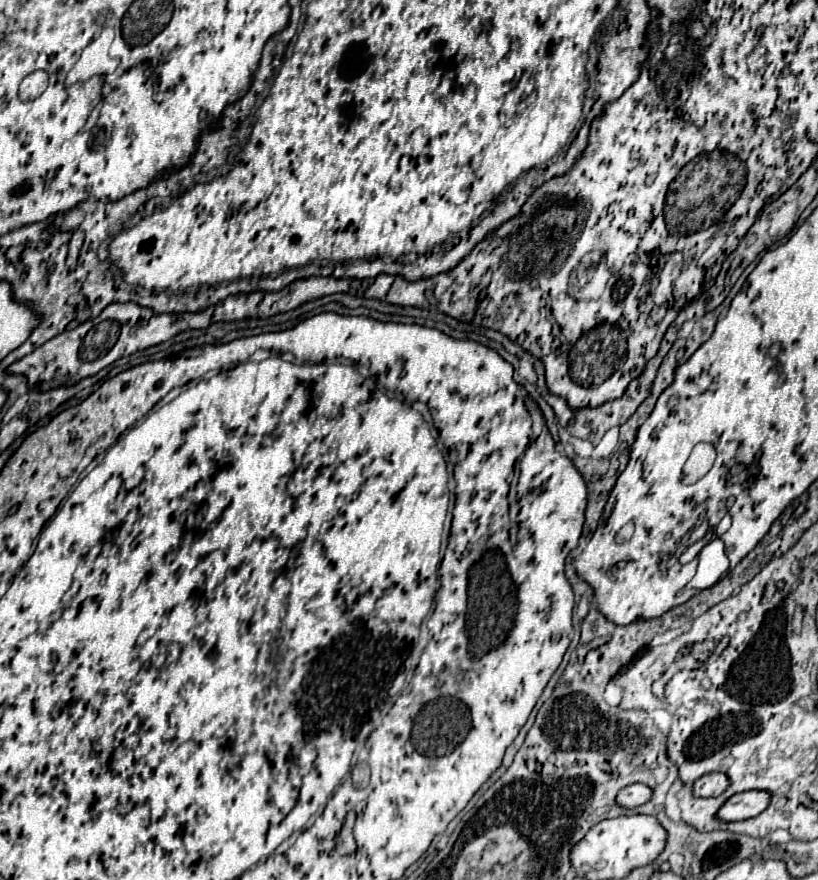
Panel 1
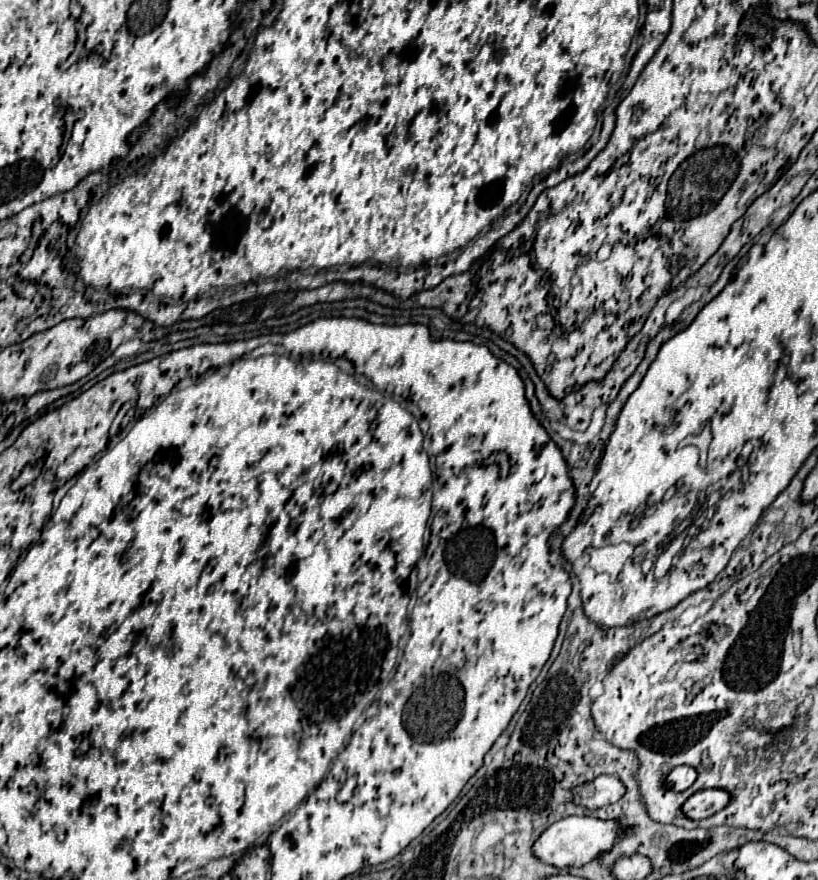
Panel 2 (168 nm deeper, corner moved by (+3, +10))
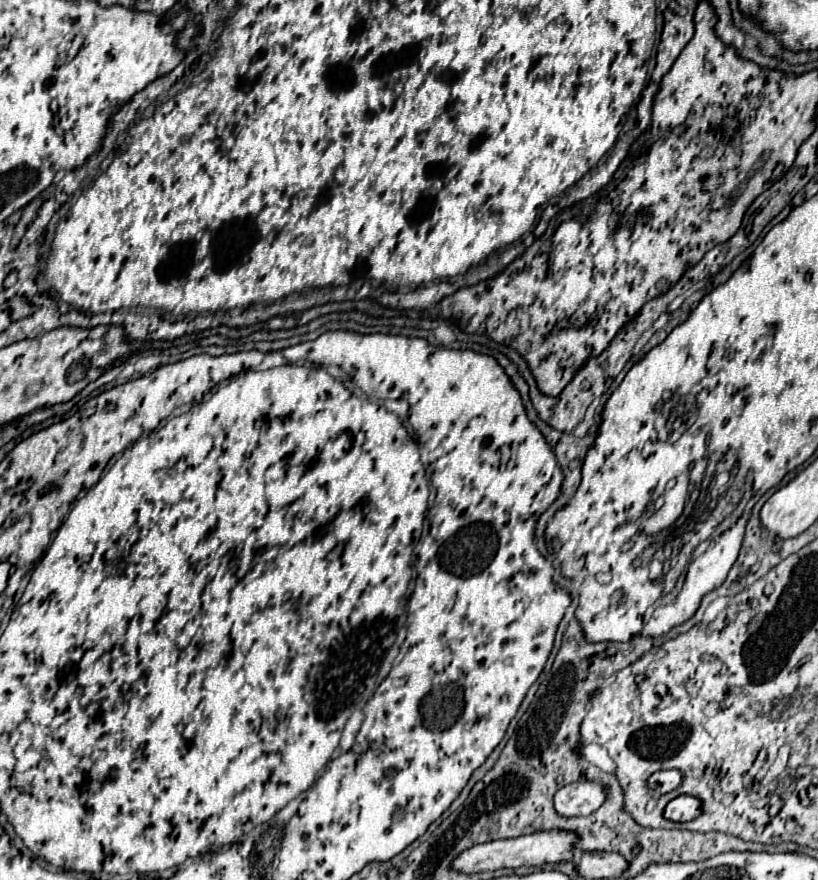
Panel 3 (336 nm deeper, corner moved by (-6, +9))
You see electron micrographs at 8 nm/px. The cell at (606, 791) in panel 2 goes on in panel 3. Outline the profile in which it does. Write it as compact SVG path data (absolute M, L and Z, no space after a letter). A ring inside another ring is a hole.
M577 781L561 787L555 797L553 797L553 807L557 815L589 815L593 813L599 805L603 805L605 793L603 785L595 781Z

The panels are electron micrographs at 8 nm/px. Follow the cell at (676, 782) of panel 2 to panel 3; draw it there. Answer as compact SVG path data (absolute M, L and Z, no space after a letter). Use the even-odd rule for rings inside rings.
M671 769L671 771L655 771L649 781L647 781L647 787L657 791L657 793L669 793L673 791L681 781L681 773Z

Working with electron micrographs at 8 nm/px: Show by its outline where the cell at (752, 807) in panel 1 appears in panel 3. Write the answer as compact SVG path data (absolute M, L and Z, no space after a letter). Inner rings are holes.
M679 795L671 799L663 809L663 817L669 821L691 821L697 815L699 815L699 801L687 795Z

